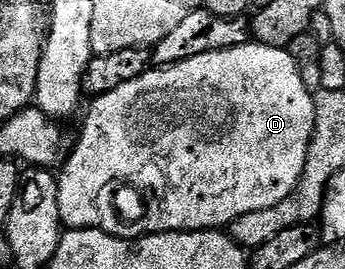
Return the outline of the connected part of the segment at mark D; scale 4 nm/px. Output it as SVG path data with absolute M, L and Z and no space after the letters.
M253 40L242 46L204 52L200 56L180 60L171 66L151 68L146 73L136 76L136 80L128 80L128 84L112 88L112 92L97 95L91 102L94 103L86 114L82 135L79 136L78 142L76 138L69 158L57 175L60 216L63 227L72 230L102 230L118 238L125 237L126 234L121 220L118 219L118 210L114 207L114 193L121 182L135 186L146 197L145 233L163 234L169 230L222 230L240 216L272 208L291 194L304 170L310 140L314 135L314 94L308 88L304 88L304 80L300 80L300 71L296 69L296 60L292 60L289 49L265 46L263 42Z

